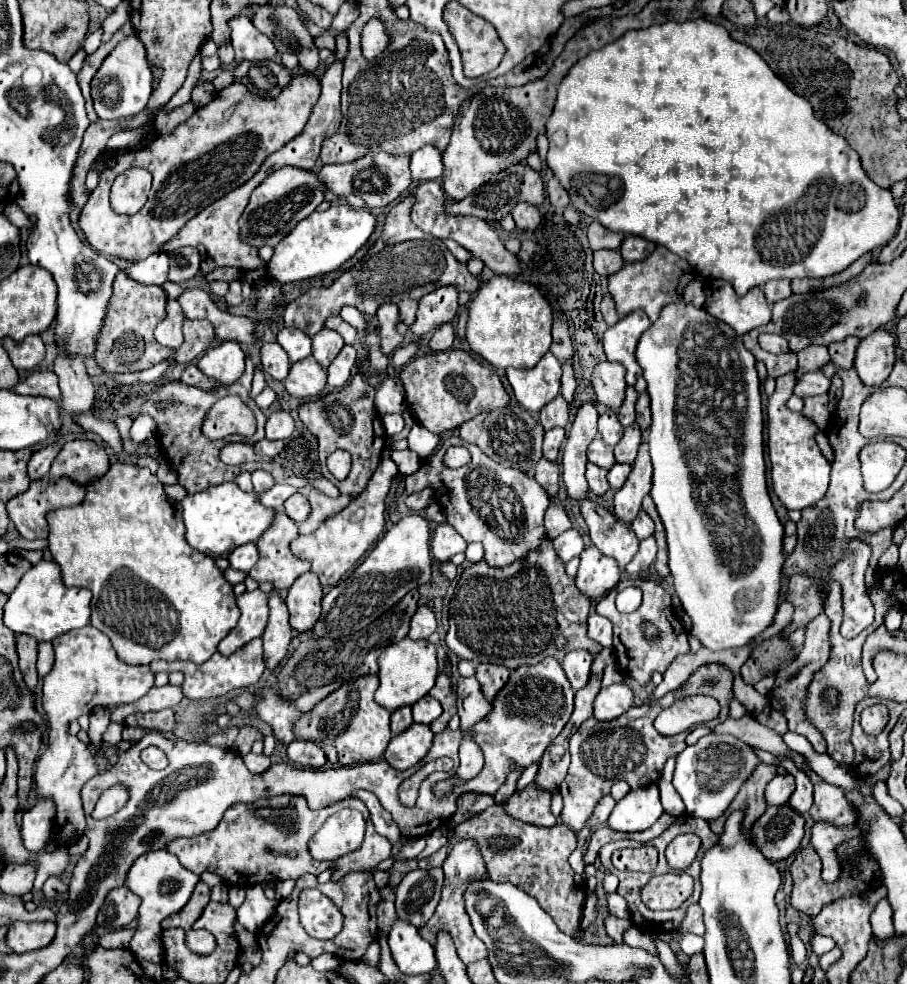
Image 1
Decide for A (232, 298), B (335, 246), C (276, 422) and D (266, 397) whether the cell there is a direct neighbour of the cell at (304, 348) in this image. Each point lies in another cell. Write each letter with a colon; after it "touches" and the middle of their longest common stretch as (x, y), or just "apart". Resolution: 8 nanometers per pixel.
A: apart
B: apart
C: apart
D: apart

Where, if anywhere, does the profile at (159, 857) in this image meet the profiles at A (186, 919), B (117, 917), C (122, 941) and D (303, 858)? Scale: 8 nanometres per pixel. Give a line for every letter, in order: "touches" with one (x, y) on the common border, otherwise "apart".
A: touches (181, 907)
B: touches (136, 895)
C: touches (131, 939)
D: touches (180, 862)

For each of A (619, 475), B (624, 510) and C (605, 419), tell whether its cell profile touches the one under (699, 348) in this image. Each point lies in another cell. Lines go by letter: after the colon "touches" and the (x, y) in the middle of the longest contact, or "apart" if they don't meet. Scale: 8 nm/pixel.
A: apart
B: touches (651, 464)
C: apart

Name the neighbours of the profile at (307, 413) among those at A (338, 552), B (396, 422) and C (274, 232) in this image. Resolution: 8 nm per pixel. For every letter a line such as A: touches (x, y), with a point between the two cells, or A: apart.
A: touches (369, 479)
B: touches (383, 426)
C: apart

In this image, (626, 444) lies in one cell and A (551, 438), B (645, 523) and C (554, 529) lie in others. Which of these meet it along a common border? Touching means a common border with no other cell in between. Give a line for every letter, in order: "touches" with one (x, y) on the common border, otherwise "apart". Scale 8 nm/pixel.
A: apart
B: apart
C: apart

